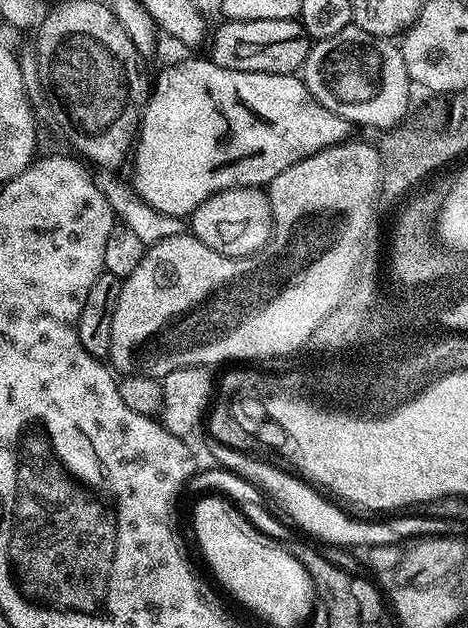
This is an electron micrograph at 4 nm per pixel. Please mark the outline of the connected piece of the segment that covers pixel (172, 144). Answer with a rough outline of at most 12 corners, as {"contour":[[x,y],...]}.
{"contour":[[296,74],[155,77],[140,199],[187,219],[349,141]]}

